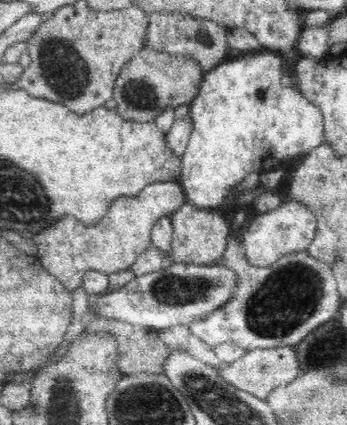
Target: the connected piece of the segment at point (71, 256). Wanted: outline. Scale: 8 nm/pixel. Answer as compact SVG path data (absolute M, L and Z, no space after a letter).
M180 182L148 184L135 196L116 198L97 224L84 225L76 218L65 216L31 238L38 249L39 263L67 290L73 291L81 286L87 271L111 274L131 269L135 259L149 248L155 222L161 217L170 217L185 203L186 196Z

